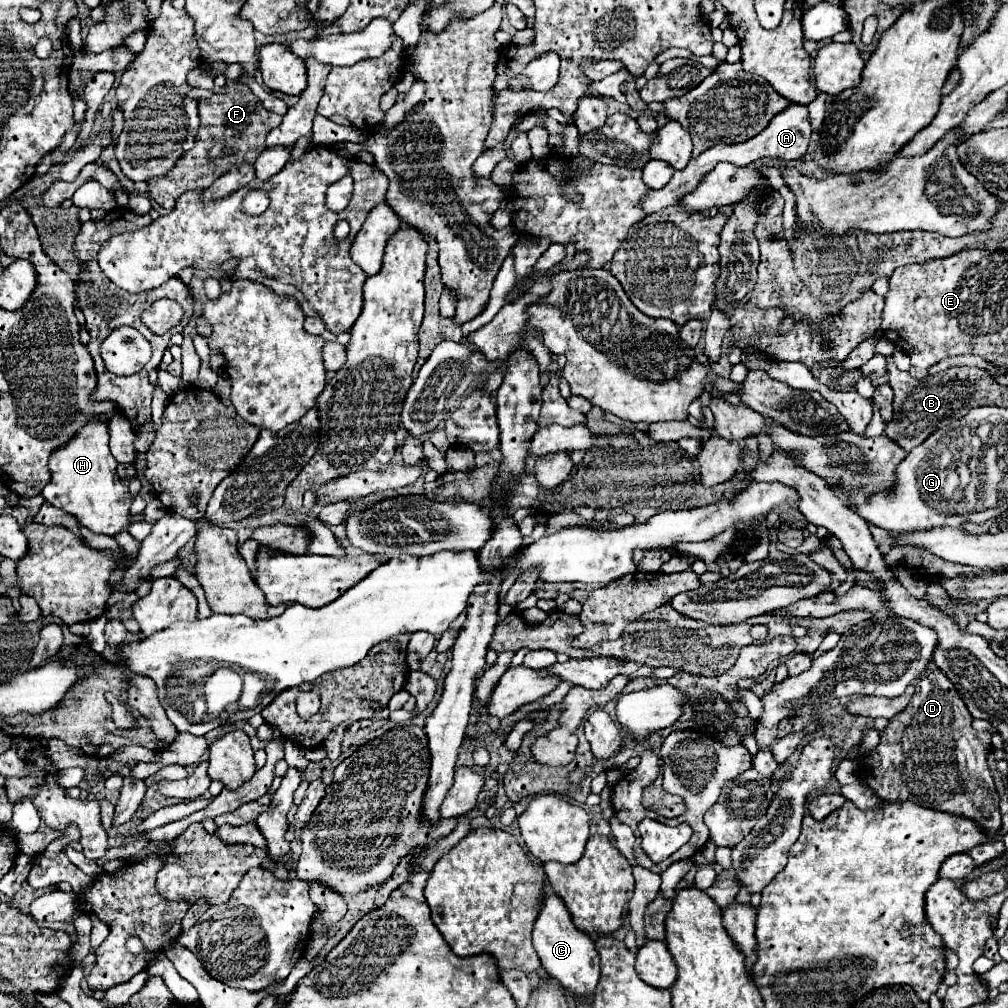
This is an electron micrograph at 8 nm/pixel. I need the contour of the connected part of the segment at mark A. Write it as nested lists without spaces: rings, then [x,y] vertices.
[[[790,105],[784,111],[780,111],[770,121],[770,125],[762,133],[752,137],[750,141],[744,141],[744,143],[738,143],[738,145],[720,143],[720,145],[714,145],[708,151],[700,153],[696,159],[692,159],[688,163],[688,167],[684,171],[676,171],[664,189],[648,193],[642,199],[642,209],[646,209],[646,213],[654,213],[654,211],[660,211],[660,209],[664,209],[668,205],[674,205],[690,189],[698,187],[698,181],[702,181],[702,175],[710,173],[710,169],[714,169],[720,161],[728,161],[732,165],[744,167],[744,165],[750,165],[750,163],[754,163],[758,159],[780,159],[780,161],[800,159],[800,157],[806,155],[806,149],[808,149],[808,143],[810,143],[810,135],[812,135],[812,129],[810,129],[810,121],[808,121],[808,109],[804,105]]]

